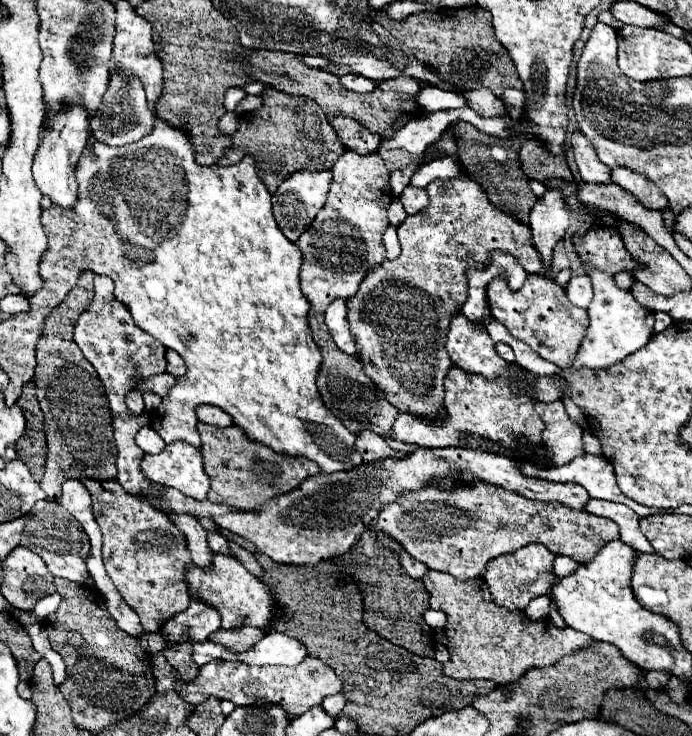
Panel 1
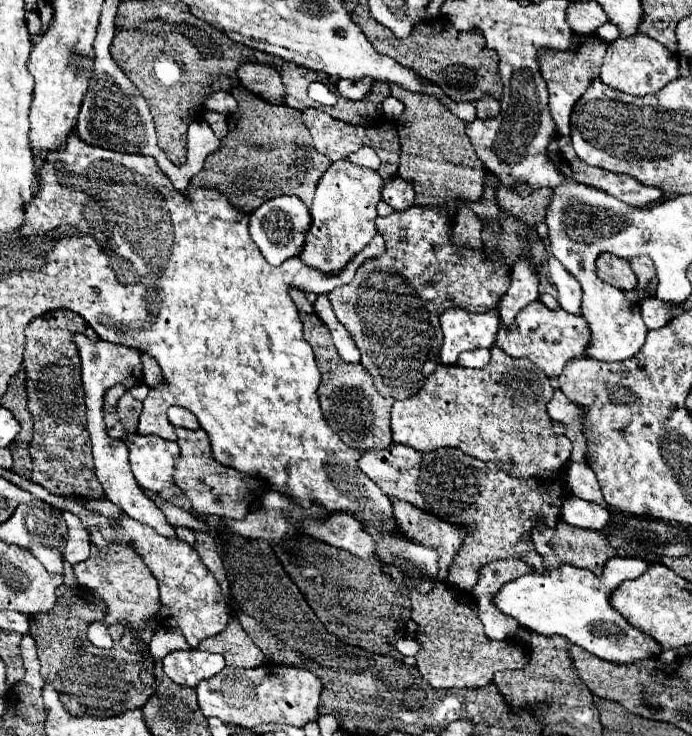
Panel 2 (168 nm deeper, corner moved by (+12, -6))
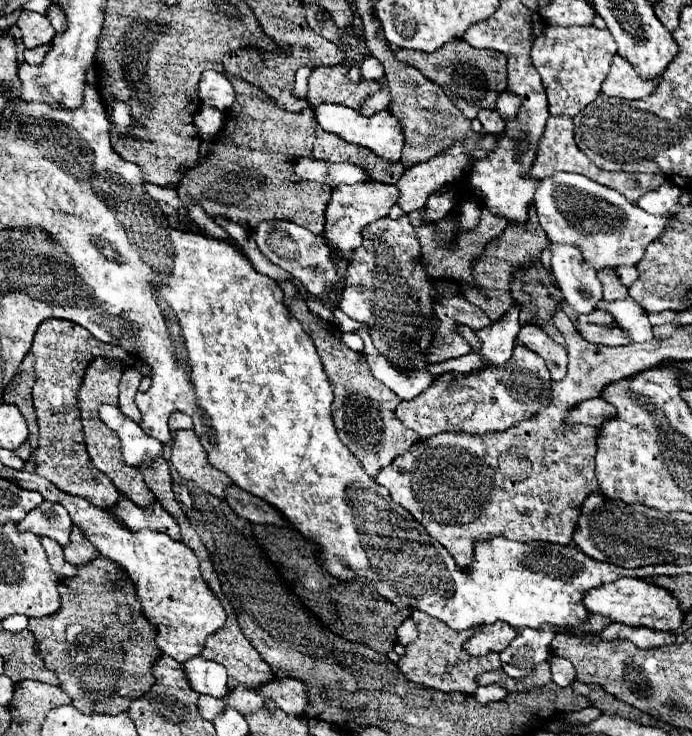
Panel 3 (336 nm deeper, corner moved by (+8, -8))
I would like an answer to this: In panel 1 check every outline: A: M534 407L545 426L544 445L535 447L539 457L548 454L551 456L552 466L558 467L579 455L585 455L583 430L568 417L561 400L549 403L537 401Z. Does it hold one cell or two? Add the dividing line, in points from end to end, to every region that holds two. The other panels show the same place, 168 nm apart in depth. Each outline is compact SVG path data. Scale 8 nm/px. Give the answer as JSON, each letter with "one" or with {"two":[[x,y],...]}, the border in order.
{"A":"one"}

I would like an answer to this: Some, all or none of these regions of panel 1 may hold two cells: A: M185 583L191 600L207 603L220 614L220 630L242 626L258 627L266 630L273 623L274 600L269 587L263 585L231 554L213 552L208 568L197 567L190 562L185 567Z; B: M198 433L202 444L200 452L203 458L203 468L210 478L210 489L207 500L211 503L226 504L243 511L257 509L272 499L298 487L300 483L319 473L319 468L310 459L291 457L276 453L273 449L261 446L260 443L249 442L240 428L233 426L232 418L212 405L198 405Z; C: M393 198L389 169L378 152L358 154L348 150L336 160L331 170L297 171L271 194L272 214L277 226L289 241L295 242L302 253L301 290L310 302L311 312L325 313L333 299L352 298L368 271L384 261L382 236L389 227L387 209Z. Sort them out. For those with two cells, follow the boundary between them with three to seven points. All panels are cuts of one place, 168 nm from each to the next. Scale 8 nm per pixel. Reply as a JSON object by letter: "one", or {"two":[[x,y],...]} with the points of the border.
{"A":"one","B":{"two":[[198,422],[216,426],[232,425]]},"C":{"two":[[331,170],[331,180],[325,202],[317,211],[307,230],[294,241]]}}

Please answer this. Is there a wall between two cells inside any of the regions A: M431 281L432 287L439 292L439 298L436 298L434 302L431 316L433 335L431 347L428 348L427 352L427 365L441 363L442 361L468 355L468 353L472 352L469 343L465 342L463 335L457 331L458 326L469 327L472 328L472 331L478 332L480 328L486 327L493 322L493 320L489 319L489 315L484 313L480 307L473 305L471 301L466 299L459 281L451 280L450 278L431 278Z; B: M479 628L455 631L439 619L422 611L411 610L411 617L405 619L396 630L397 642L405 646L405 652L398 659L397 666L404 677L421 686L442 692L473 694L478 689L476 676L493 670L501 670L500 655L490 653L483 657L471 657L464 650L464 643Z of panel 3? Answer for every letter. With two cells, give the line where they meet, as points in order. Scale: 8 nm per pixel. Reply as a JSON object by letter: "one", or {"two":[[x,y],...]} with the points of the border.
{"A":"one","B":{"two":[[411,617],[416,626],[417,636],[405,646]]}}

